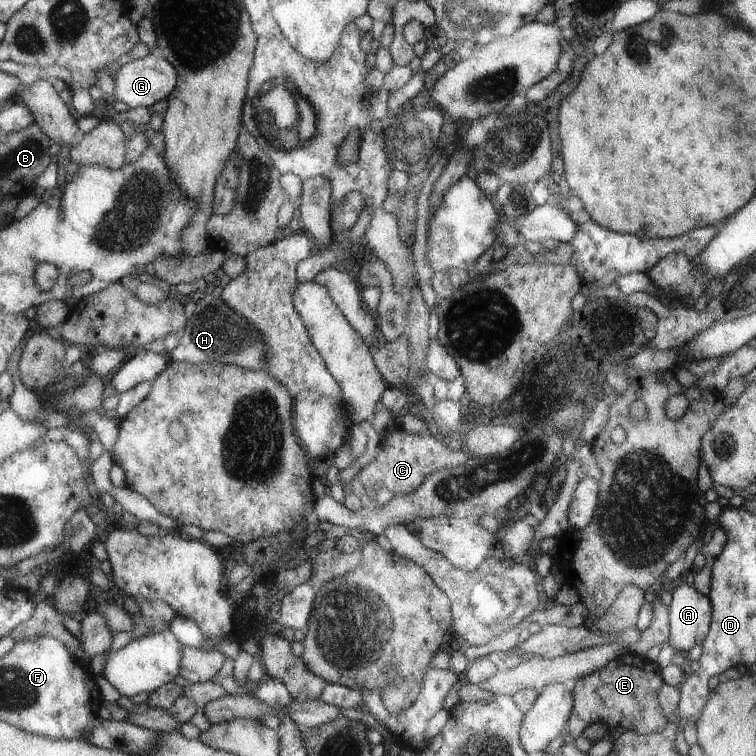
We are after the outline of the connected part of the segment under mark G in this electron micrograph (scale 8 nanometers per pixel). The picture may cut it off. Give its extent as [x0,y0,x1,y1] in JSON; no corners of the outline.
[113,51,178,108]

